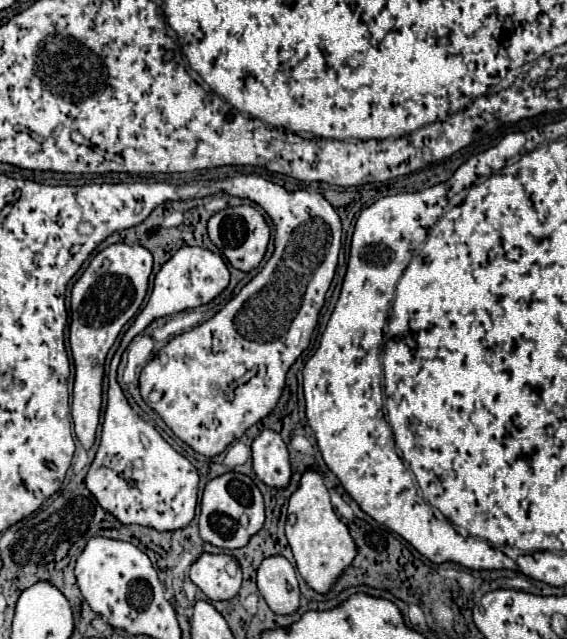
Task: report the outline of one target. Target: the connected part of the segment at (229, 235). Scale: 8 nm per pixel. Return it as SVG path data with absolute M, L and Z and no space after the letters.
M239 205L239 207L227 207L219 213L215 213L209 223L209 239L217 245L217 249L227 257L227 261L241 271L253 271L259 267L261 259L265 257L267 245L269 245L269 237L271 237L271 229L265 223L263 215L251 207L251 205Z

